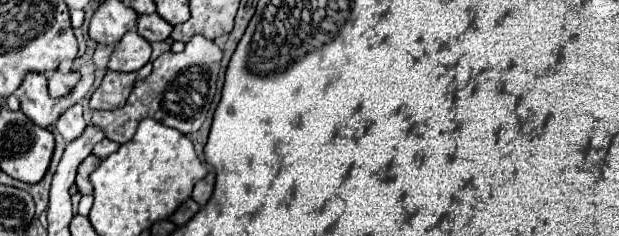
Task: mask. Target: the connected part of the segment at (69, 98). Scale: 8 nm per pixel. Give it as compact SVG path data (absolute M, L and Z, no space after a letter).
M31 72L25 76L19 88L21 112L27 118L31 118L37 126L51 128L59 120L61 112L65 112L65 108L71 108L73 104L85 98L85 94L91 90L91 84L93 84L93 74L87 74L69 94L65 94L63 98L51 98L47 90L47 78L43 74Z

